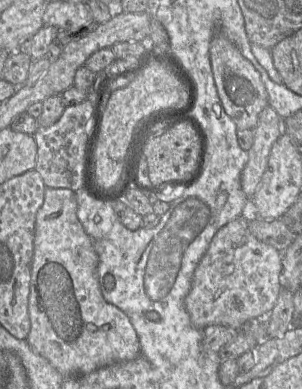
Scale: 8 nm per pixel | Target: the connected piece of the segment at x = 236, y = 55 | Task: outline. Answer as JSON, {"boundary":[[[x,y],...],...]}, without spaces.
{"boundary":[[[216,34],[209,46],[214,83],[221,104],[237,130],[253,130],[260,112],[268,105],[268,95],[259,72],[223,34]]]}

